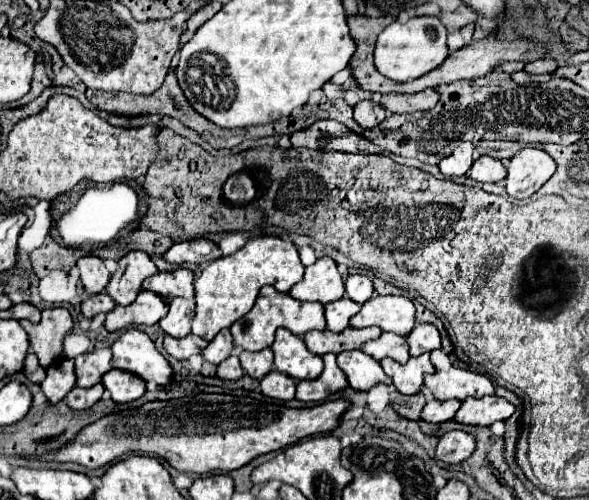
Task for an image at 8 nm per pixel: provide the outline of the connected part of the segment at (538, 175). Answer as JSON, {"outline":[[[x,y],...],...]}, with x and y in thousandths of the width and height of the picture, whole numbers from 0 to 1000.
{"outline":[[[912,294],[885,298],[861,330],[857,378],[874,398],[898,398],[942,346],[942,322]]]}

